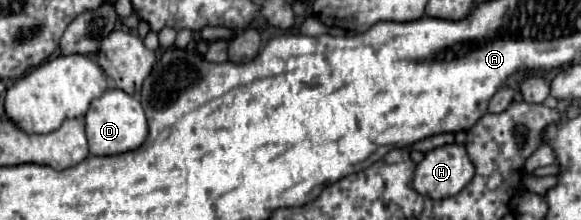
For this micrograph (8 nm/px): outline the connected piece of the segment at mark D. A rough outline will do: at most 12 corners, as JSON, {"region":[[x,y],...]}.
{"region":[[109,89],[91,101],[91,155],[133,151],[147,137],[137,97]]}

